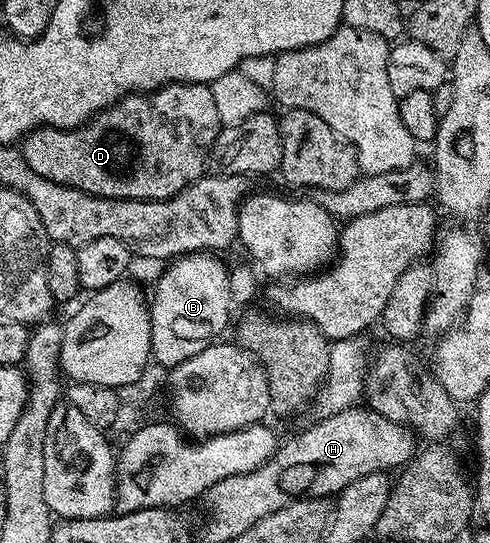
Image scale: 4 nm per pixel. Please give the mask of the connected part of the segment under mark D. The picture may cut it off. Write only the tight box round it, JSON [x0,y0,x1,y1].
[21,83,221,201]

